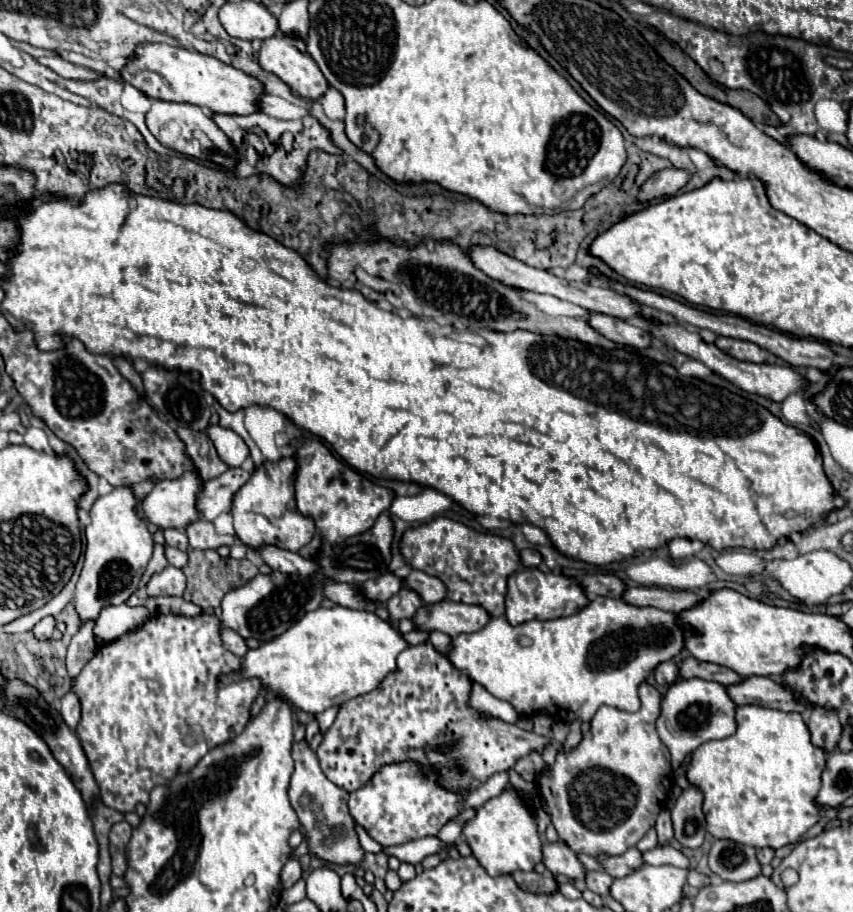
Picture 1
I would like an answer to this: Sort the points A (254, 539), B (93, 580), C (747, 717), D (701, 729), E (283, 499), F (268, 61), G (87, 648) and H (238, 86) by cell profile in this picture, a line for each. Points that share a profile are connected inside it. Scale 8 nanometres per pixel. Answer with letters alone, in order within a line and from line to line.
A E
B
C
D
F
G
H

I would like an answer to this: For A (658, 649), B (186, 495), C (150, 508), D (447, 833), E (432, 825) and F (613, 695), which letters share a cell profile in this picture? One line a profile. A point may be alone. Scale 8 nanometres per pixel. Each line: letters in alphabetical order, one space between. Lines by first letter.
A F
B C
D
E

